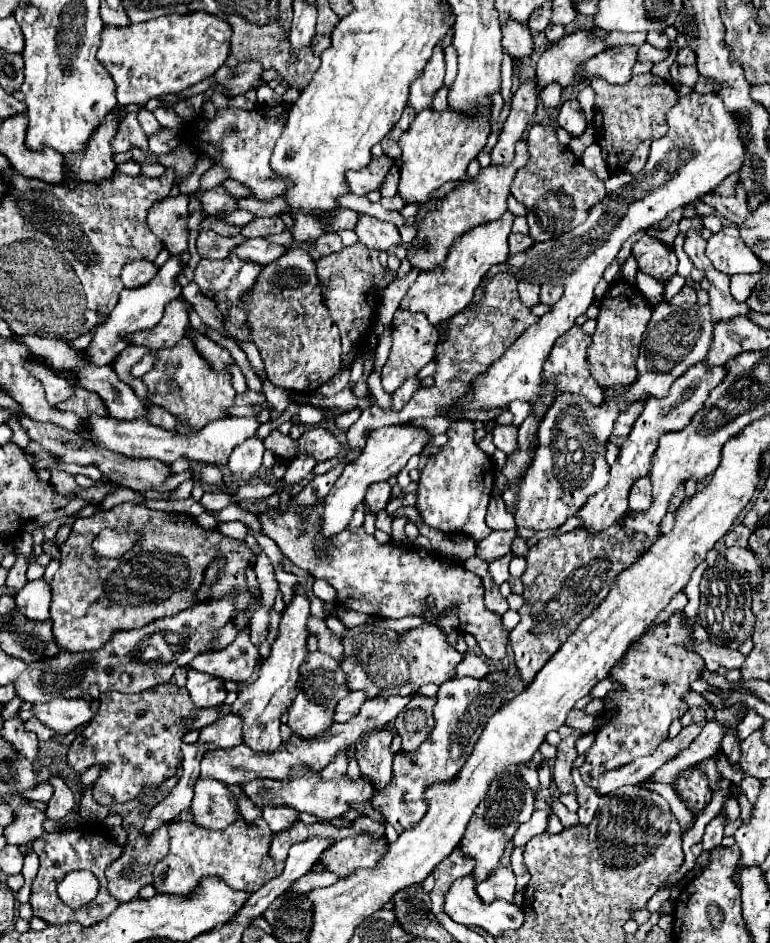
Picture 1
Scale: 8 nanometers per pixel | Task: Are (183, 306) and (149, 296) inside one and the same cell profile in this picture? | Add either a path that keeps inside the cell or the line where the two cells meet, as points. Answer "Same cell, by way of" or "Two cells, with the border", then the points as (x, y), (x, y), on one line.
Two cells, with the border (129, 345), (127, 337), (130, 337), (137, 331), (149, 330), (157, 326), (162, 319), (168, 302), (181, 298)

